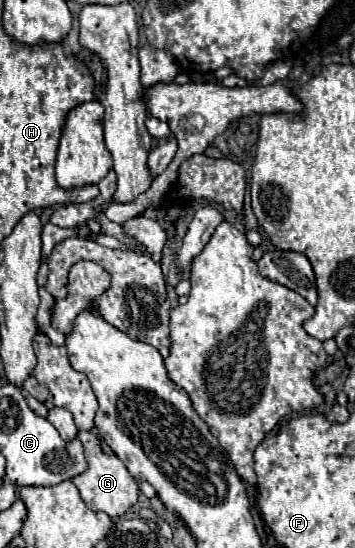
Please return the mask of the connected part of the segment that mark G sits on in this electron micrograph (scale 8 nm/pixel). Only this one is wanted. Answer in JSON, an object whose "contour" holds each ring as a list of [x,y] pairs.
{"contour":[[[81,431],[77,435],[77,439],[83,443],[85,457],[87,457],[87,469],[83,473],[79,473],[79,477],[71,479],[77,485],[77,489],[81,493],[81,499],[85,501],[85,505],[91,511],[103,511],[111,519],[123,517],[137,503],[139,489],[137,489],[135,479],[131,477],[131,473],[127,471],[127,467],[123,465],[123,461],[115,453],[109,453],[101,447],[101,439],[95,433]]]}

